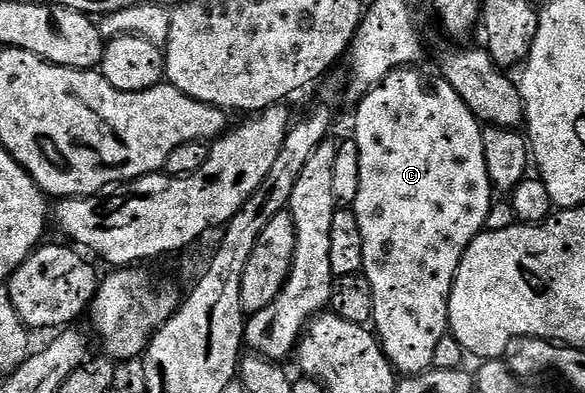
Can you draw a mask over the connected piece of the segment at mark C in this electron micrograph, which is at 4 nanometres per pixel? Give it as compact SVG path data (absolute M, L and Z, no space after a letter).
M418 69L394 71L378 86L370 88L357 104L359 107L354 115L354 132L352 132L354 144L357 145L360 153L360 193L356 193L356 201L352 209L360 221L360 234L364 236L362 269L368 277L368 285L372 285L372 301L374 302L372 327L381 342L386 360L397 364L398 359L410 359L407 363L397 364L397 374L402 377L424 374L432 367L430 359L436 354L436 344L440 341L440 337L444 337L450 330L450 294L454 278L460 269L460 261L468 245L472 245L474 238L482 234L488 217L488 209L496 195L494 188L490 185L488 165L484 161L483 124L479 123L478 118L470 112L468 105L460 101L452 85L444 81L429 83L420 72L414 70Z

